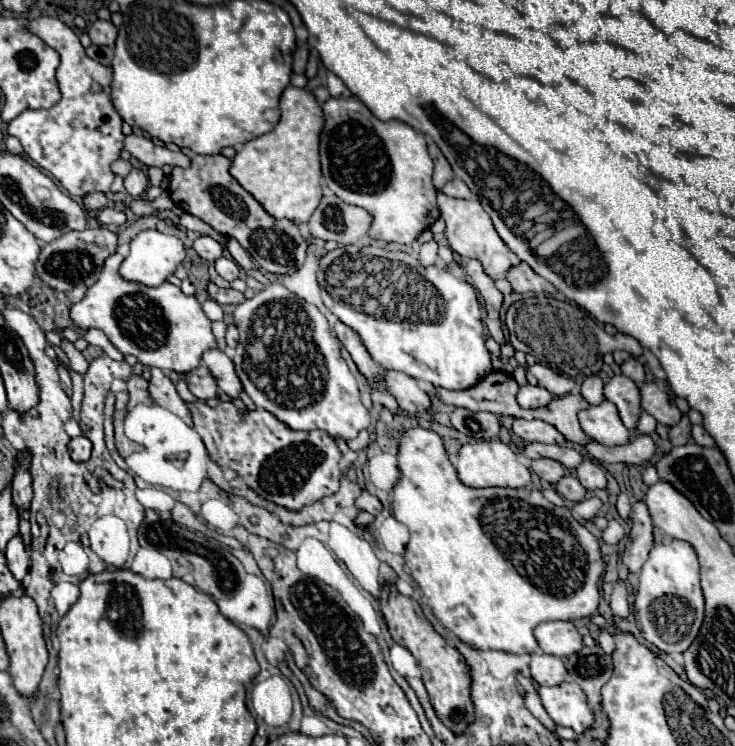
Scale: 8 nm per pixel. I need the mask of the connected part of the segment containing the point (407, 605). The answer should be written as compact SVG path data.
M384 585L382 587L382 597L380 597L380 609L386 617L388 631L392 639L398 645L404 645L418 661L422 669L422 681L428 689L430 703L436 709L436 715L442 719L444 725L450 727L462 727L472 723L474 711L470 703L470 685L472 685L472 675L468 671L468 663L462 657L462 653L456 647L450 647L442 635L438 635L432 627L432 623L424 617L420 611L420 605L398 593L394 585Z

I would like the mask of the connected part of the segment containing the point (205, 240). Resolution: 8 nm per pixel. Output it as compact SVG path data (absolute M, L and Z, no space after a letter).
M198 237L198 239L194 239L194 251L198 253L198 257L200 259L204 259L204 261L208 261L208 263L212 263L212 261L216 261L220 255L222 255L222 245L218 243L218 241L214 241L212 237Z

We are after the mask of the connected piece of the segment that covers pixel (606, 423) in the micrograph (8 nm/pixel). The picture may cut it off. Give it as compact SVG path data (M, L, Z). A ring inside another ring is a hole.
M602 401L600 405L590 405L588 409L580 411L578 421L582 425L582 431L600 445L614 447L628 443L630 433L610 401Z

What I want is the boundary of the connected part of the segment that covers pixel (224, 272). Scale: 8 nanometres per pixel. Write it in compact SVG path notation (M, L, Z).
M220 257L216 261L216 271L220 277L224 277L226 281L234 281L238 275L240 275L240 267L236 265L234 259L228 259L228 257Z

